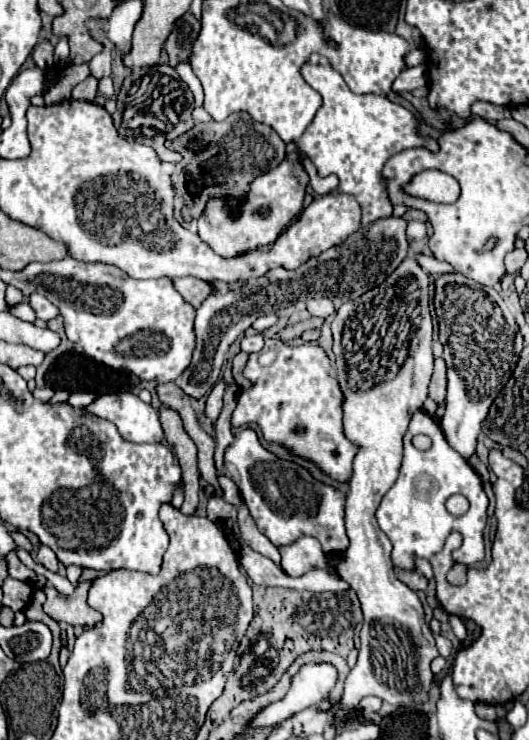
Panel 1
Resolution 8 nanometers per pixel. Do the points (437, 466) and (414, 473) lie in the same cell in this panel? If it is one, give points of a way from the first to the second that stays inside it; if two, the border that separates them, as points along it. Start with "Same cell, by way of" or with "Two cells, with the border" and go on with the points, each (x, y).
Same cell, by way of (425, 466)

